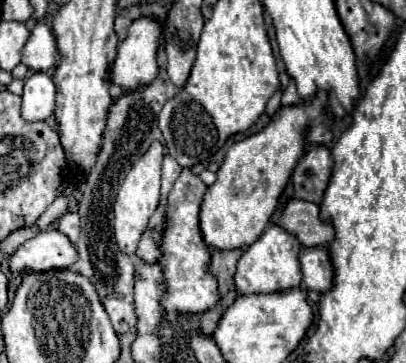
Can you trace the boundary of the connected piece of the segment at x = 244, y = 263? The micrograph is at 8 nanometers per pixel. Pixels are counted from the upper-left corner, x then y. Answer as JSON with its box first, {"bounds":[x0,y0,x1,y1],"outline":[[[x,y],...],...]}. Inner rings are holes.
{"bounds":[234,225,302,295],"outline":[[[270,225],[260,239],[250,245],[240,261],[238,269],[234,275],[234,285],[238,295],[252,295],[252,293],[282,293],[290,291],[302,285],[302,273],[300,273],[300,263],[298,263],[298,253],[300,253],[300,243],[294,235],[286,233],[278,225]]]}

